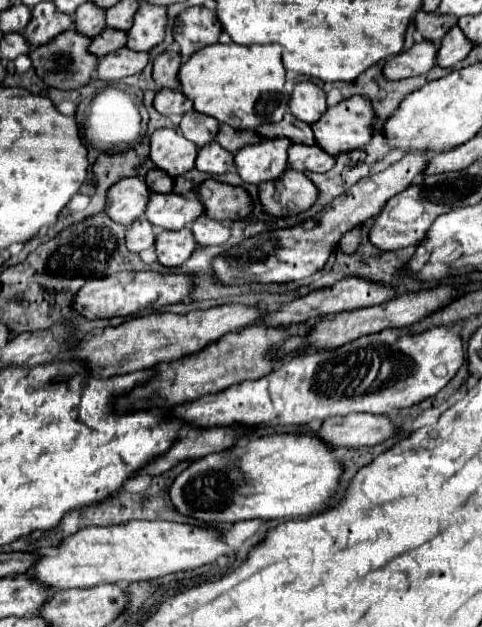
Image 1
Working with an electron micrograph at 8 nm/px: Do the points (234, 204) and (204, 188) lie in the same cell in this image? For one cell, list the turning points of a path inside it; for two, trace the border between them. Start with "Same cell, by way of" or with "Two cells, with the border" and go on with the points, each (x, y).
Same cell, by way of (208, 184)

